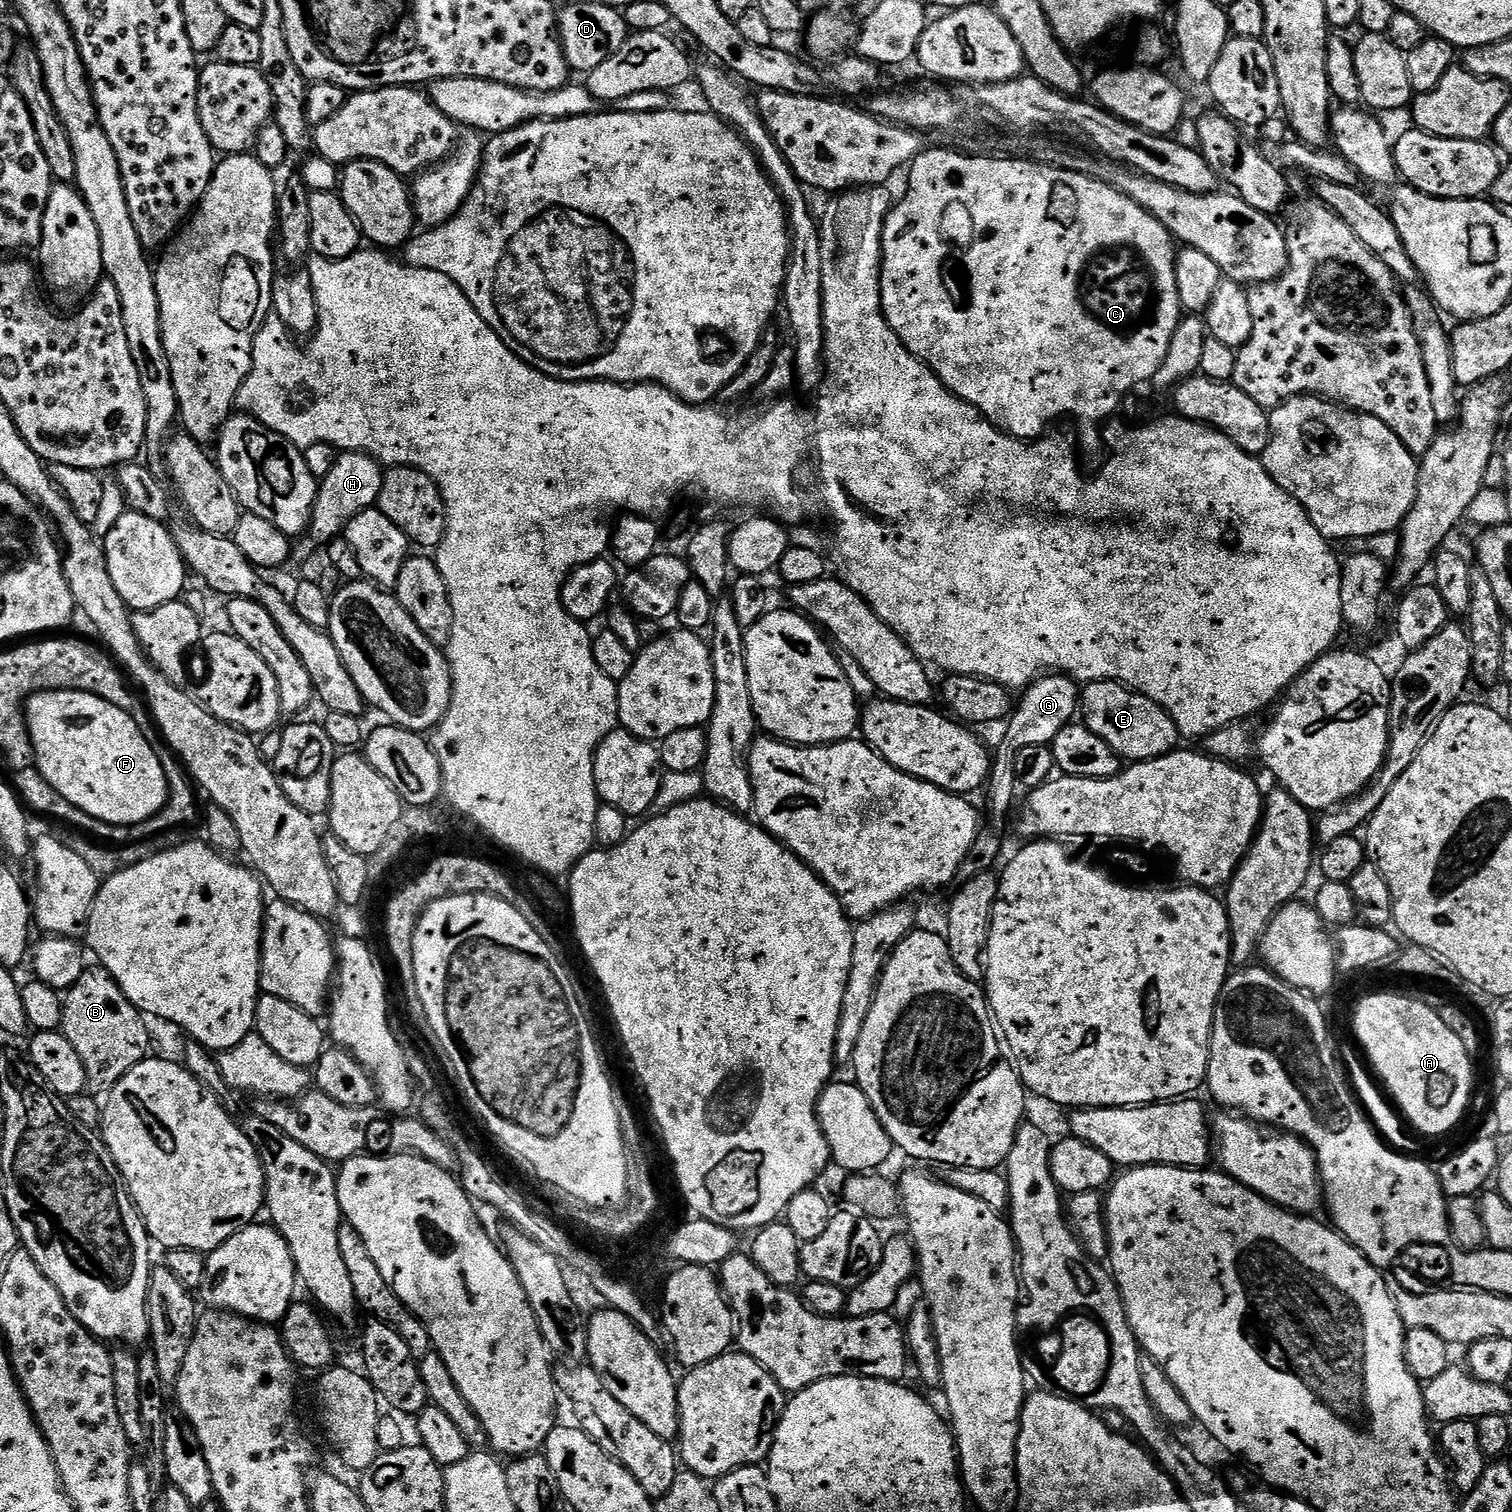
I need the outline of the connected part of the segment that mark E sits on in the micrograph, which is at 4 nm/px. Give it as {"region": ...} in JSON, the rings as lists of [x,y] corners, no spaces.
{"region":[[[1096,680],[1083,685],[1079,711],[1084,725],[1128,762],[1153,760],[1175,752],[1179,745],[1176,743],[1182,740],[1178,726],[1166,709],[1116,680]]]}

